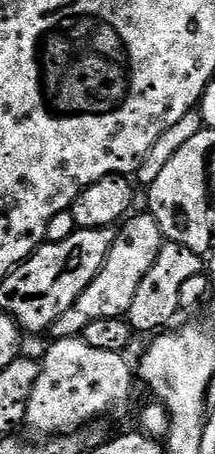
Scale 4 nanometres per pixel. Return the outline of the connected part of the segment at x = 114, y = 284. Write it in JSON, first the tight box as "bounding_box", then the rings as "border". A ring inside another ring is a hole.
{"bounding_box":[49,221,153,338],"border":[[[130,221],[122,226],[124,229],[119,234],[114,234],[111,246],[107,248],[106,260],[97,270],[95,278],[85,287],[83,294],[51,326],[49,333],[53,335],[52,338],[74,337],[82,334],[84,327],[93,323],[93,319],[122,318],[126,314],[135,286],[150,267],[153,256],[153,245],[151,249],[146,231],[137,222]]]}

